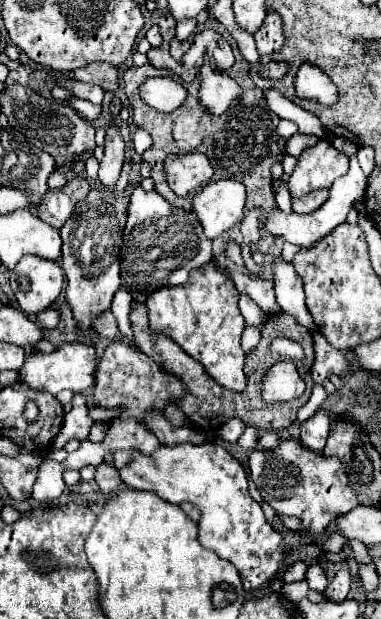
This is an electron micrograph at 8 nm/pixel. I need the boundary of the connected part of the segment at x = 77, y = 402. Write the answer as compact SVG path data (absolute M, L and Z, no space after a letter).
M74 394L72 398L72 410L64 416L64 426L60 428L58 436L54 438L52 448L64 448L64 444L72 438L84 440L90 434L94 420L88 416L88 406L84 394Z

